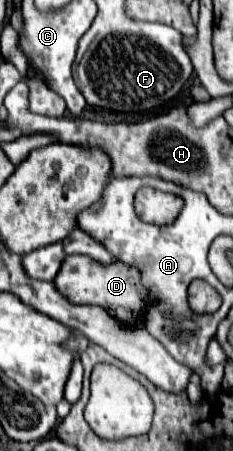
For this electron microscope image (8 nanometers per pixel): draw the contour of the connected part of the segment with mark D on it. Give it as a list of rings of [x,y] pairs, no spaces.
[[[66,256],[58,276],[54,278],[58,292],[62,292],[74,304],[96,304],[110,310],[126,324],[140,324],[140,312],[148,302],[146,288],[140,284],[140,274],[136,268],[130,268],[120,262],[112,262],[110,266],[102,266],[88,256]]]

